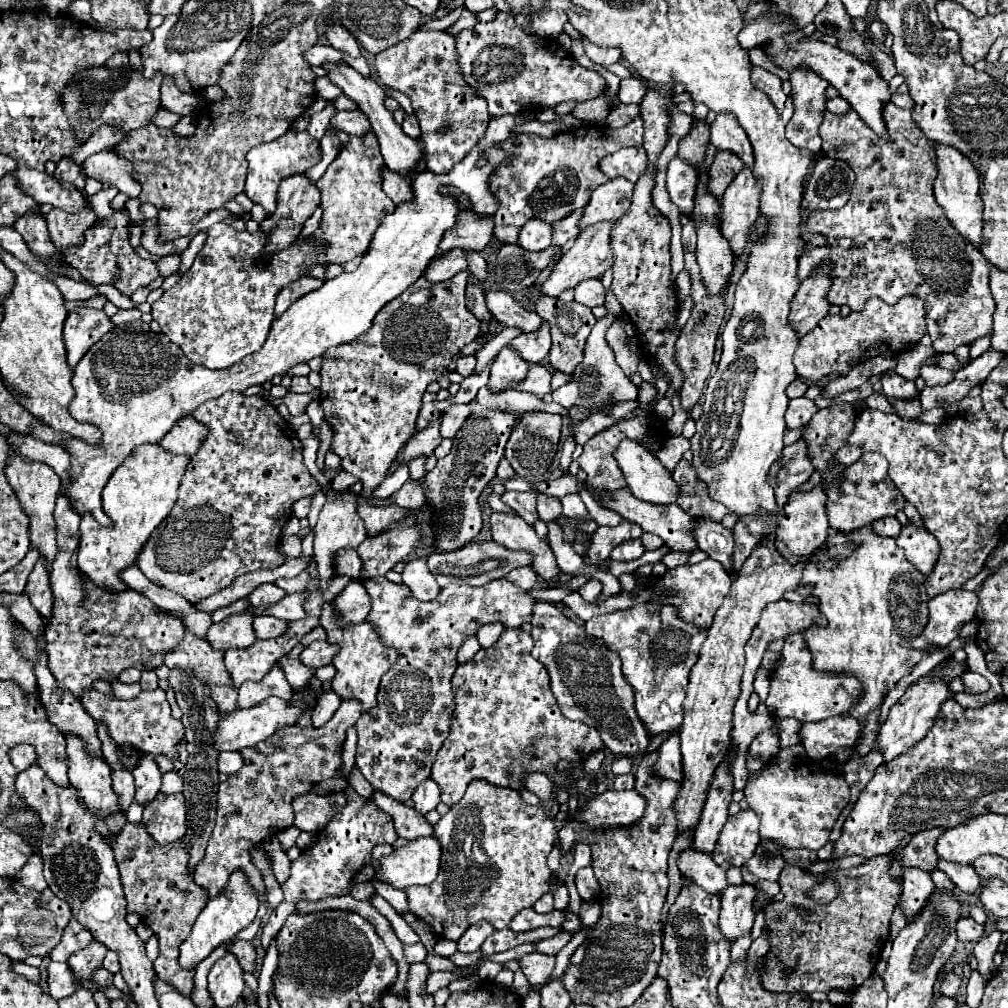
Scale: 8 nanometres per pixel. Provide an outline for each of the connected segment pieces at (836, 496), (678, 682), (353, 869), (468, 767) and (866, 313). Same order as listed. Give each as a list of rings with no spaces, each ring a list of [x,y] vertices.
[[[865,453],[859,461],[855,461],[845,471],[845,479],[841,485],[825,485],[827,493],[827,515],[829,525],[835,531],[855,531],[859,527],[867,525],[889,515],[897,515],[905,509],[905,497],[901,491],[891,483],[891,477],[887,475],[887,459],[879,453]]]
[[[647,603],[647,609],[641,609],[639,605],[599,615],[587,621],[585,629],[589,635],[601,637],[609,649],[619,653],[625,679],[635,691],[635,709],[649,733],[659,735],[681,725],[687,679],[691,667],[697,663],[707,629],[699,631],[699,627],[683,623],[671,603]]]
[[[351,785],[345,787],[345,795],[347,805],[333,815],[327,827],[317,835],[315,843],[303,849],[301,855],[291,863],[291,877],[281,885],[285,901],[273,909],[267,925],[263,927],[263,949],[267,949],[269,941],[279,933],[285,919],[295,913],[297,899],[323,899],[327,895],[353,895],[355,899],[369,899],[375,893],[373,889],[357,889],[353,879],[363,869],[363,865],[371,861],[371,851],[375,845],[395,843],[399,835],[393,827],[393,819],[383,813],[371,799],[361,797]]]
[[[505,629],[495,645],[489,649],[479,649],[469,663],[457,667],[451,679],[451,691],[455,699],[455,711],[451,715],[451,731],[431,769],[431,779],[441,787],[441,801],[445,805],[455,805],[463,795],[471,779],[481,777],[493,785],[511,787],[515,791],[525,789],[525,779],[531,773],[545,773],[557,787],[569,787],[573,781],[571,773],[561,773],[557,769],[559,761],[569,761],[571,765],[583,763],[591,753],[603,751],[603,741],[595,729],[579,721],[569,721],[557,705],[553,691],[549,687],[549,675],[543,663],[531,655],[533,639],[523,629]]]
[[[907,295],[895,305],[887,305],[883,299],[871,297],[859,313],[851,311],[847,317],[827,315],[819,321],[819,325],[799,341],[793,365],[798,377],[817,382],[832,372],[837,371],[839,375],[849,373],[855,365],[877,355],[899,355],[905,347],[917,345],[925,333],[925,303],[919,297]]]

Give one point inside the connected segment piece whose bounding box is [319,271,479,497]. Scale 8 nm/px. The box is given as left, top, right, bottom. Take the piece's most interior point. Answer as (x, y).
(371, 392)

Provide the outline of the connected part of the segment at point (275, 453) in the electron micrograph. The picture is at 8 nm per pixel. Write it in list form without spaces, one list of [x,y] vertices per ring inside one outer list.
[[[225,393],[219,399],[211,399],[197,407],[193,417],[209,429],[207,439],[191,457],[181,479],[179,499],[167,519],[151,533],[137,559],[137,567],[157,585],[179,593],[191,603],[199,603],[229,587],[239,575],[279,567],[285,561],[285,555],[279,551],[281,531],[291,519],[293,503],[313,495],[319,485],[303,465],[301,441],[295,431],[265,397]]]

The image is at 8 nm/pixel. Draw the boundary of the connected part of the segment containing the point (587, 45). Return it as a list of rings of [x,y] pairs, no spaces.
[[[583,39],[583,49],[585,49],[585,55],[587,55],[593,63],[599,63],[599,65],[613,65],[618,62],[622,56],[619,48],[597,47],[597,45],[591,43],[589,39]]]

